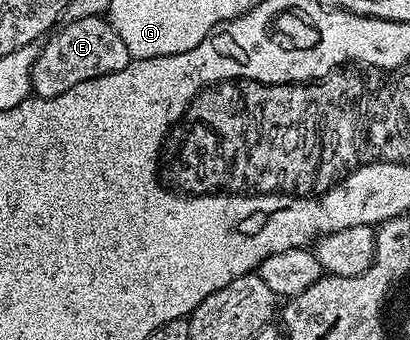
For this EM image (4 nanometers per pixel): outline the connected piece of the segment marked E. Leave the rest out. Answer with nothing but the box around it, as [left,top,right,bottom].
[31,16,131,98]

